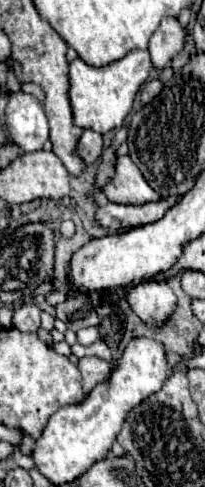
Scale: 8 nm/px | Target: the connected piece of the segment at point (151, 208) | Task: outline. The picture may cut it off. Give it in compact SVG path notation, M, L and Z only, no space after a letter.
M169 196L161 198L157 202L147 202L141 206L131 206L131 204L113 204L113 202L103 202L101 208L97 210L97 222L105 228L119 230L123 228L135 228L143 224L151 224L163 218L163 214L173 208L181 196Z

